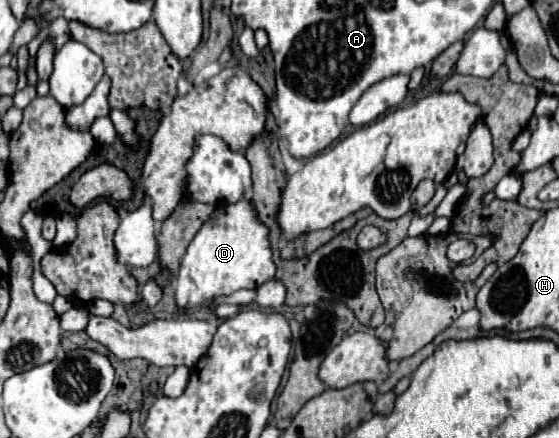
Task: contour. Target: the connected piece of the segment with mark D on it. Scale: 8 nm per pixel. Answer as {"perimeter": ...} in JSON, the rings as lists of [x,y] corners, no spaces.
{"perimeter":[[[241,200],[233,206],[229,206],[229,204],[217,206],[215,214],[201,226],[201,230],[197,232],[197,236],[193,238],[193,242],[189,244],[189,248],[181,260],[181,268],[179,268],[177,282],[175,282],[175,302],[177,302],[179,310],[185,312],[193,306],[203,306],[221,294],[227,296],[237,290],[257,290],[257,286],[265,284],[267,280],[273,280],[275,264],[271,260],[267,234],[269,234],[269,230],[265,230],[265,226],[261,226],[261,222],[257,222],[257,214],[253,214],[251,202]]]}

